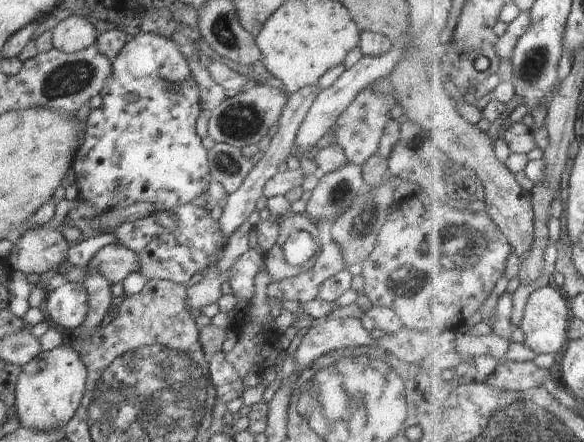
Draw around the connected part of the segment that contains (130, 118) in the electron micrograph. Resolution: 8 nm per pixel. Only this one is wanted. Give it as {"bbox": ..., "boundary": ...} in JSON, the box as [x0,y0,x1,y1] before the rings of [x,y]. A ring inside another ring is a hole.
{"bbox":[72,33,212,214],"boundary":[[[142,33],[136,35],[132,39],[128,39],[123,49],[118,53],[117,57],[112,61],[113,82],[109,87],[101,90],[102,103],[100,107],[92,109],[86,119],[85,139],[75,153],[72,167],[75,173],[75,181],[78,189],[78,196],[73,202],[76,211],[91,211],[99,209],[99,211],[118,210],[126,208],[131,204],[146,203],[154,204],[154,210],[151,214],[168,212],[183,204],[191,204],[196,197],[202,196],[207,192],[209,182],[212,177],[208,168],[208,151],[201,144],[201,138],[195,133],[195,124],[199,117],[202,107],[200,106],[200,91],[196,86],[195,80],[191,75],[188,59],[179,50],[179,45],[172,39],[157,34]],[[125,93],[137,93],[136,101],[125,101]]]}

